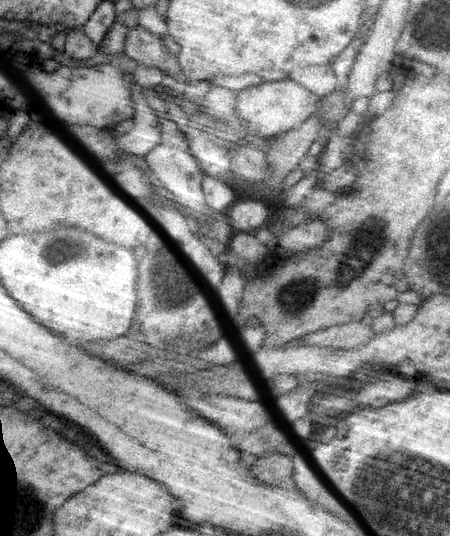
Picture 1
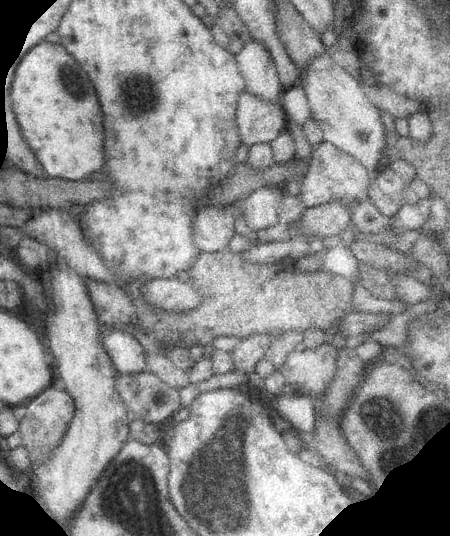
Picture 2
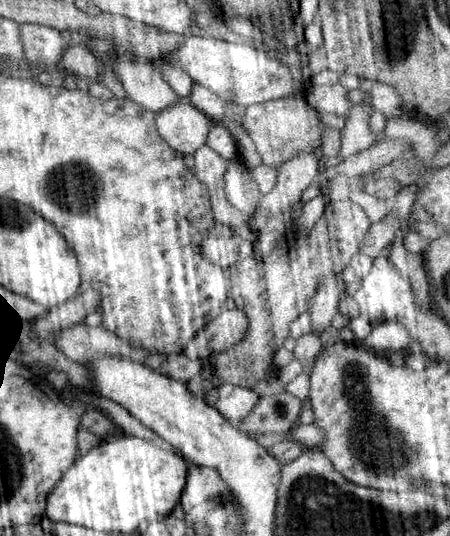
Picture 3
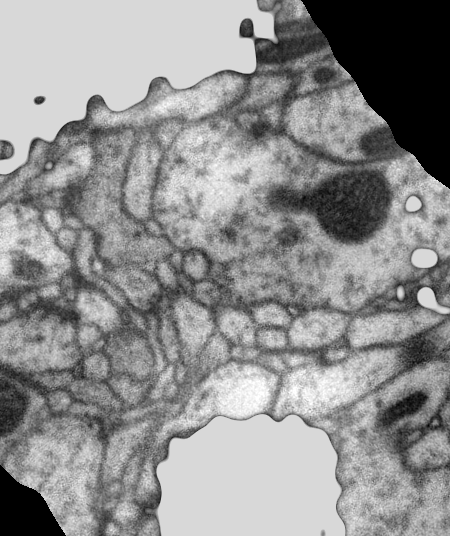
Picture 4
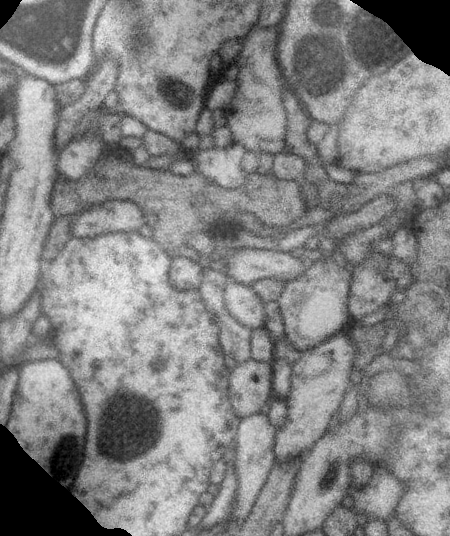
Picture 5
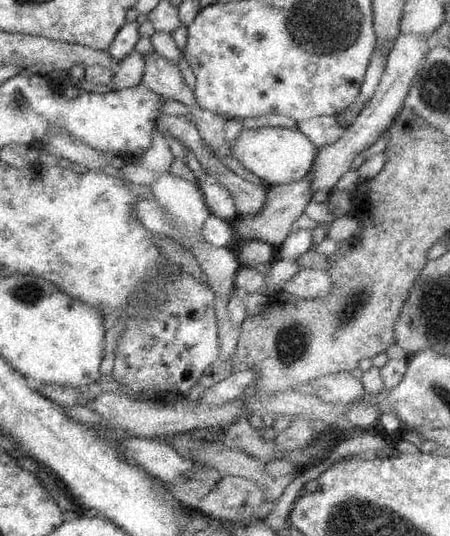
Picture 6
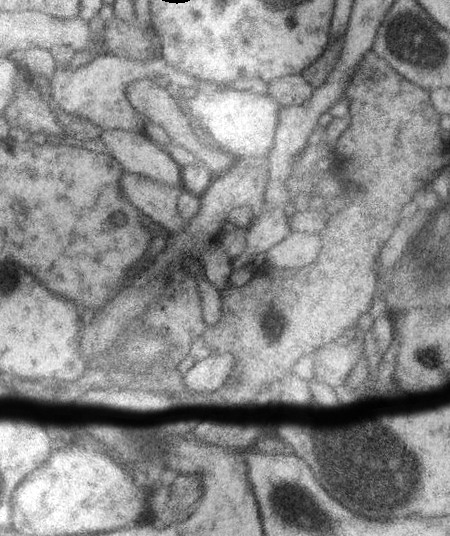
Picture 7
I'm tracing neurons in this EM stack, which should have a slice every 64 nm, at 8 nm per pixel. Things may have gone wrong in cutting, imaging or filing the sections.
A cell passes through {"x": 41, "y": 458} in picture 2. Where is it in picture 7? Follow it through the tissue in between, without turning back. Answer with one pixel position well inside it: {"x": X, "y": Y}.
{"x": 185, "y": 494}

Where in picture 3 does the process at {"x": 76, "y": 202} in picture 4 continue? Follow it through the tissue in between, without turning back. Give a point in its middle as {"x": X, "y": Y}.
{"x": 273, "y": 293}

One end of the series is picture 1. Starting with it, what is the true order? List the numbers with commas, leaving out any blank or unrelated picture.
1, 6, 7, 2, 3, 5, 4

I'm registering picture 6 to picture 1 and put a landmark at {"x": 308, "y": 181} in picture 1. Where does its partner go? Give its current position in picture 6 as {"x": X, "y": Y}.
{"x": 310, "y": 226}

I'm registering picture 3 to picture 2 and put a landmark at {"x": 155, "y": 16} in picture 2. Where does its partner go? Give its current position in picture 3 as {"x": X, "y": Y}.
{"x": 37, "y": 116}

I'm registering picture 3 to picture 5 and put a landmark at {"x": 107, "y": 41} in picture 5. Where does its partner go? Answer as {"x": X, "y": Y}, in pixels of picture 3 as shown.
{"x": 347, "y": 461}

